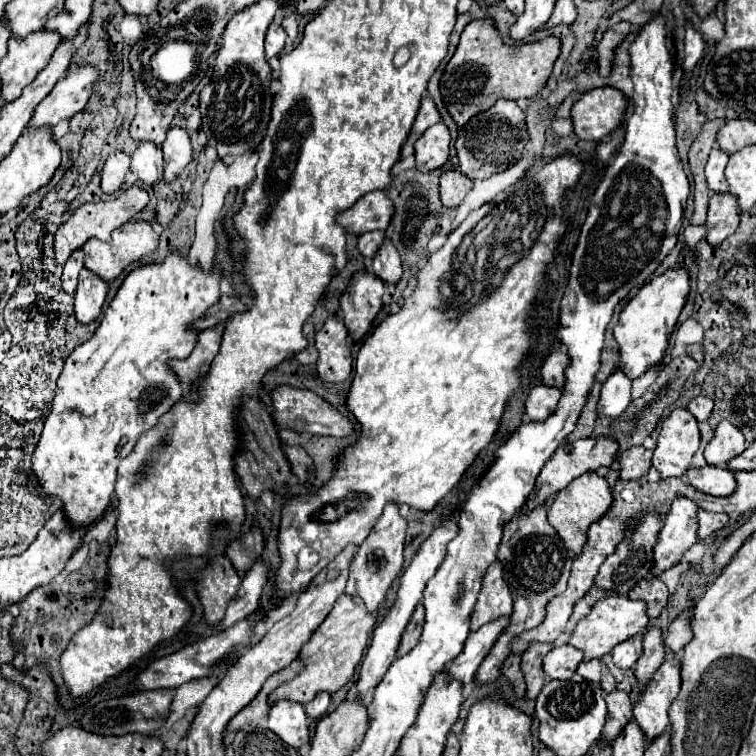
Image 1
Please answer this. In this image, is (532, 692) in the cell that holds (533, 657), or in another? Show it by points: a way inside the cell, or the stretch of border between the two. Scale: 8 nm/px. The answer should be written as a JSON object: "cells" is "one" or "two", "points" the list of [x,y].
{"cells":"one","points":[[538,680]]}

